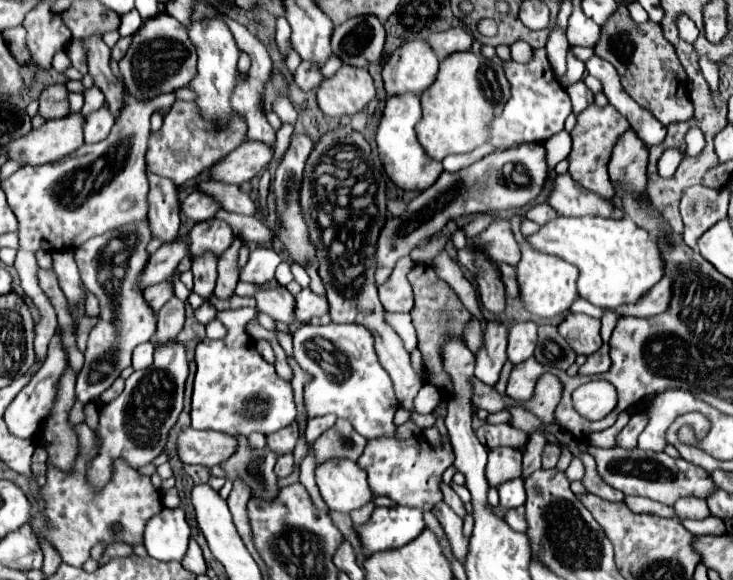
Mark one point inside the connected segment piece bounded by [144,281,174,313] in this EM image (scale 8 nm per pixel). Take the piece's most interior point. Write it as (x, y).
(157, 295)

